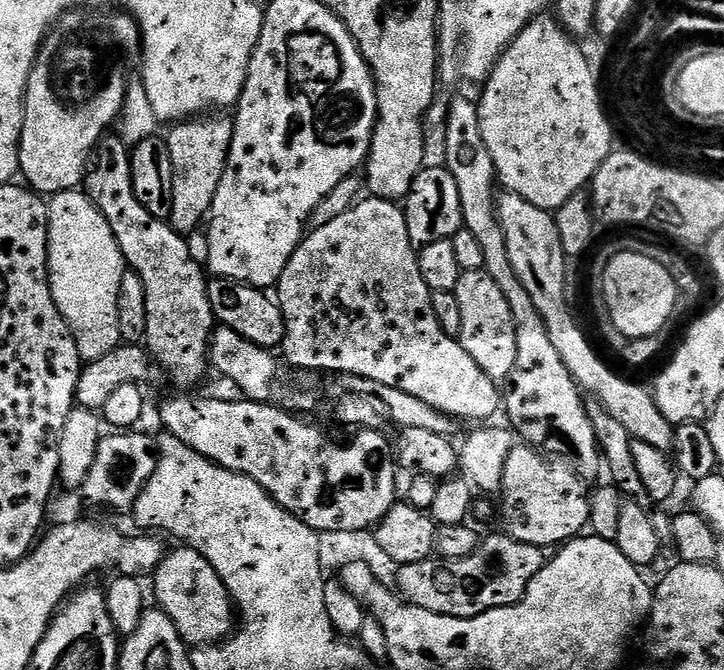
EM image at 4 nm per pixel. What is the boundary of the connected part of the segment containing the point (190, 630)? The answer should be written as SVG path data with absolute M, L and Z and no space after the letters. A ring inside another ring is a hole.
M176 546L155 570L156 600L160 611L174 622L178 634L189 646L207 646L228 639L234 631L234 605L222 578L198 550Z

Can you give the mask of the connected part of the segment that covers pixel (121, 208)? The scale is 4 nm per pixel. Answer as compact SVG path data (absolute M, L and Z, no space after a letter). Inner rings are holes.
M108 134L96 145L94 166L86 173L86 195L98 206L98 210L110 222L110 230L114 230L114 238L124 255L124 263L131 271L142 278L142 286L146 286L146 338L144 344L148 355L157 365L160 364L176 380L184 384L196 384L207 372L210 372L210 345L212 333L218 321L208 297L208 280L205 269L196 261L192 248L181 233L173 230L168 220L159 220L138 202L132 185L132 161L130 149L120 141L119 135Z

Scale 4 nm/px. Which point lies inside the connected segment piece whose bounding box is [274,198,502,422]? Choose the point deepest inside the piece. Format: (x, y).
(353, 301)

